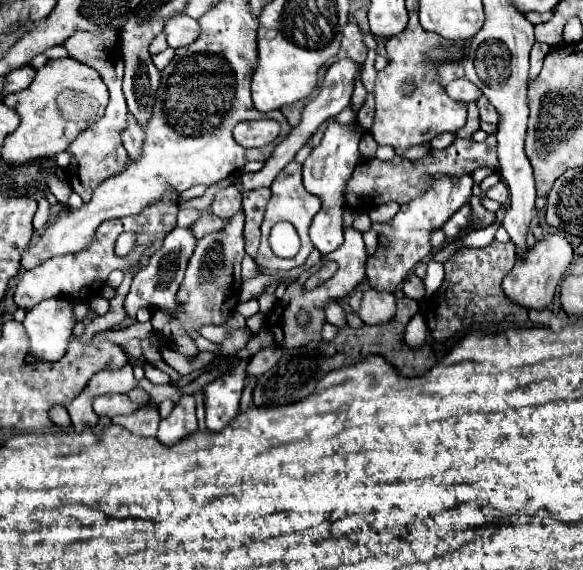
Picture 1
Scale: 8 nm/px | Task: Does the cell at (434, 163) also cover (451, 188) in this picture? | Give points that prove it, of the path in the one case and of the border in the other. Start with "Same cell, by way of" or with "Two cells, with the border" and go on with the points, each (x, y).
Two cells, with the border (401, 206), (421, 197), (429, 189), (432, 180), (437, 180), (444, 176), (460, 178), (471, 174)

